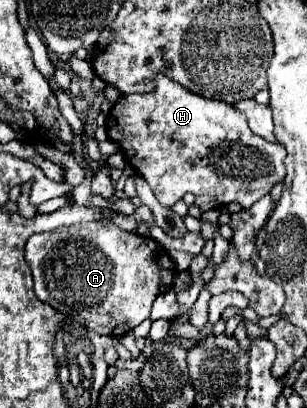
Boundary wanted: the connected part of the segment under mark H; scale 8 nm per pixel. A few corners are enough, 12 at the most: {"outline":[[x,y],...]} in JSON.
{"outline":[[162,74],[108,136],[172,208],[250,208],[284,146]]}

